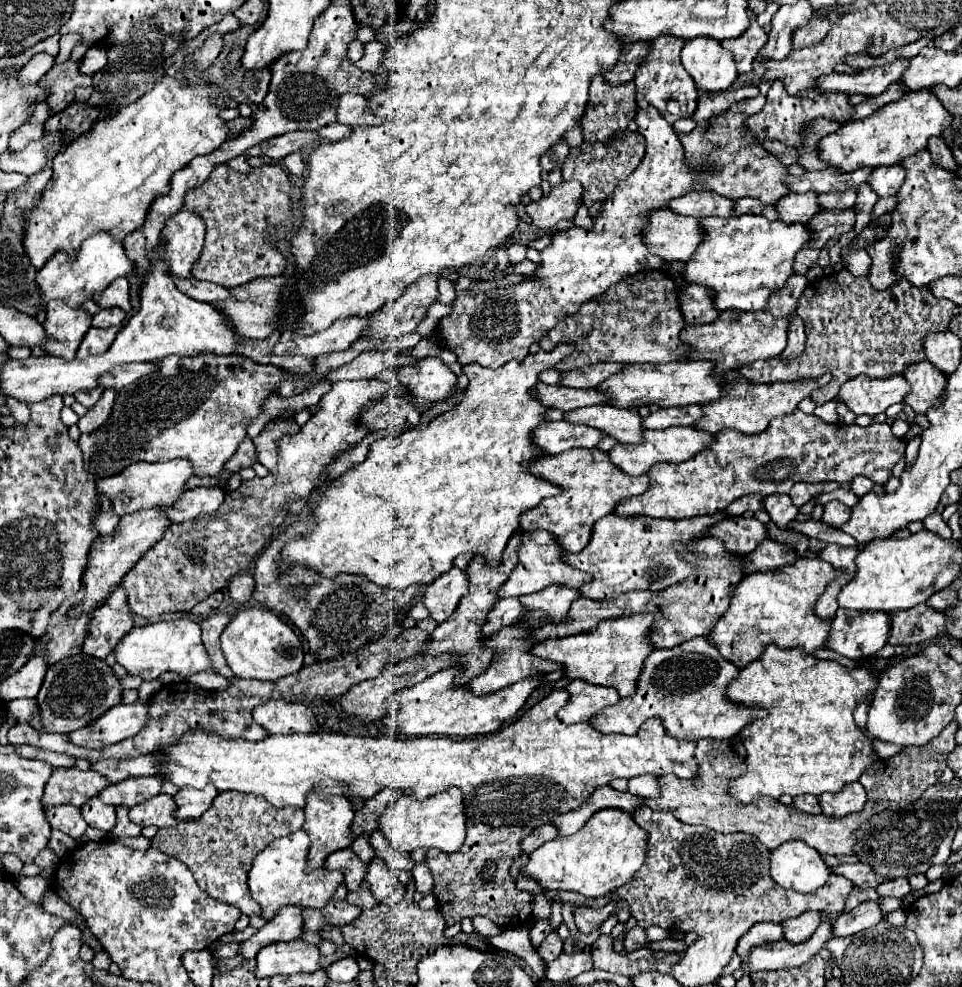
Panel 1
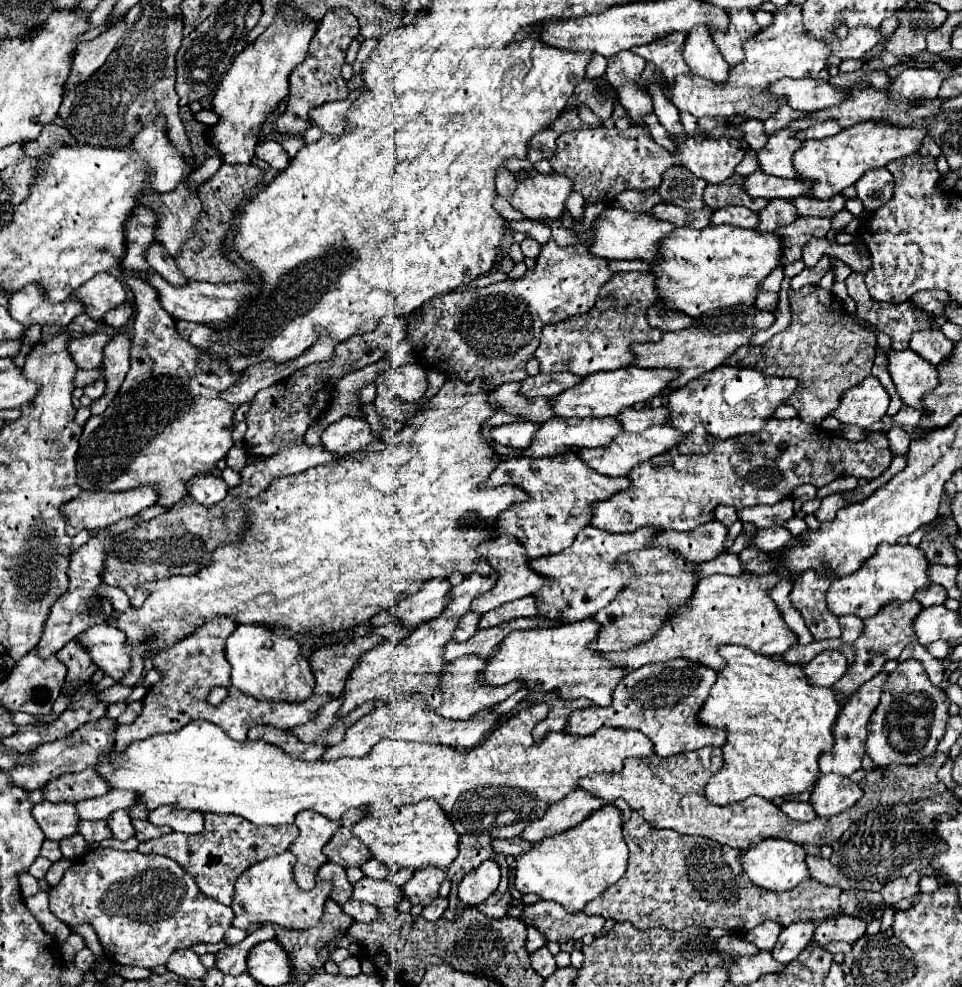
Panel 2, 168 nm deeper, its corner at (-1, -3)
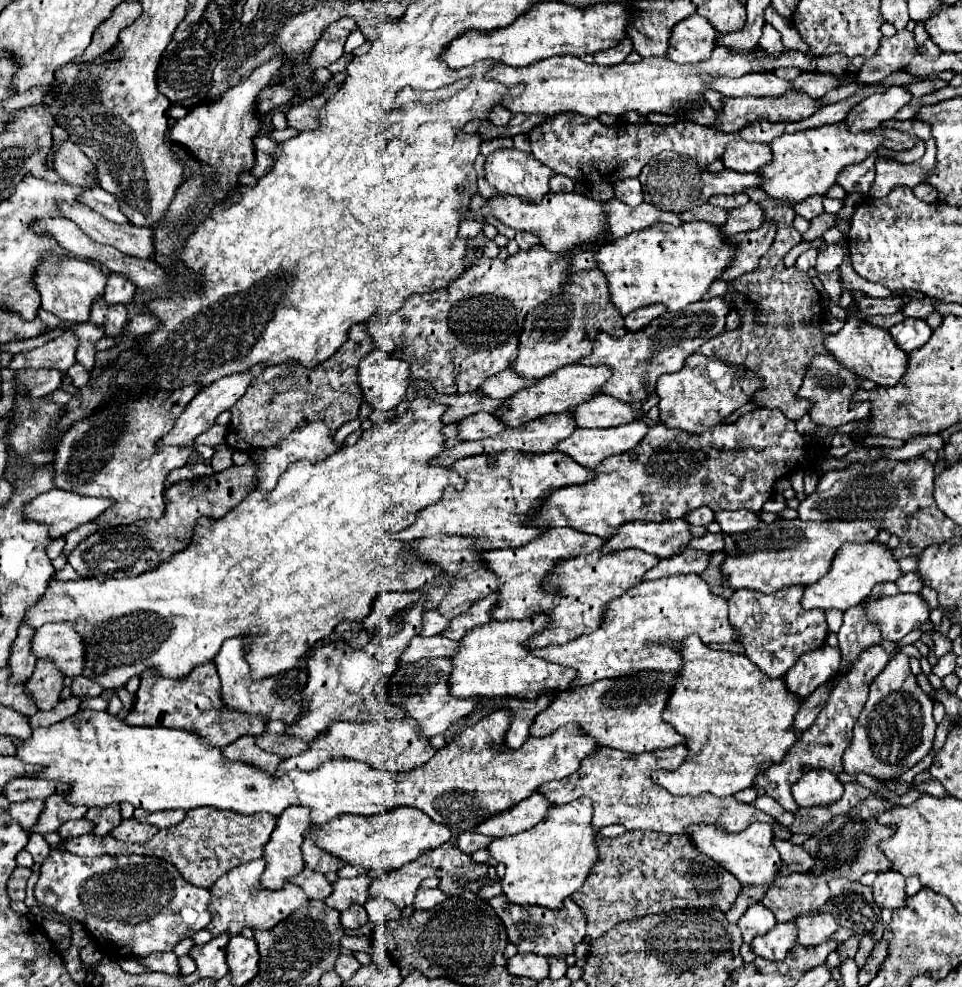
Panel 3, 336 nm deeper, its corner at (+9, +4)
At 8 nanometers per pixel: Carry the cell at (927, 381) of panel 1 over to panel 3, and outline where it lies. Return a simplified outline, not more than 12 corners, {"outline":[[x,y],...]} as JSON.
{"outline":[[858,317],[824,339],[862,379],[892,387],[908,355]]}

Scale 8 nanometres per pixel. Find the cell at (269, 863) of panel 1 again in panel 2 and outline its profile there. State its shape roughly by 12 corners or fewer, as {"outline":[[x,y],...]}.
{"outline":[[288,850],[236,880],[234,926],[310,928],[330,882],[304,892]]}

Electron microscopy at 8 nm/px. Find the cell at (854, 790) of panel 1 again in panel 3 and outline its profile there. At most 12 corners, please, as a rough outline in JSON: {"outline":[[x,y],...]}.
{"outline":[[810,769],[794,783],[798,807],[836,803],[844,793],[838,777]]}

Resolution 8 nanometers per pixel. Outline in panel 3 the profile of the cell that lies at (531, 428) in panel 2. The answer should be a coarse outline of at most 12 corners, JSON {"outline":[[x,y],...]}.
{"outline":[[490,413],[458,421],[458,439],[474,441],[504,429]]}

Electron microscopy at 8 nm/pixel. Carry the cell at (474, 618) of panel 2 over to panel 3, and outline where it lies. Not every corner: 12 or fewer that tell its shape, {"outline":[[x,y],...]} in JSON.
{"outline":[[436,609],[424,613],[422,637],[440,635],[448,627]]}

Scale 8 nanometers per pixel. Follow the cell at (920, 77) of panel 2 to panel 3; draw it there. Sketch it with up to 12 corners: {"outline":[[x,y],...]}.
{"outline":[[888,87],[854,105],[844,123],[850,131],[874,131],[892,119],[912,95]]}

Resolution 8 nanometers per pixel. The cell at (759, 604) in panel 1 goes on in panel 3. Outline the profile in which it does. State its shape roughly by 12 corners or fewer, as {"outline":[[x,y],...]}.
{"outline":[[698,575],[638,583],[594,633],[532,655],[572,685],[676,673],[672,645],[732,643],[726,599]]}

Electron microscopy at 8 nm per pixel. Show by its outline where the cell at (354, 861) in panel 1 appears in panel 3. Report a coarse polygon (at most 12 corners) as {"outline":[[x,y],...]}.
{"outline":[[304,869],[290,883],[304,889],[308,899],[324,901],[332,885],[322,873]]}

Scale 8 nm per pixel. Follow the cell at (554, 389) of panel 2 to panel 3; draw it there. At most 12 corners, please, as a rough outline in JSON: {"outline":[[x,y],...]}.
{"outline":[[500,371],[476,391],[490,399],[508,399],[534,381]]}

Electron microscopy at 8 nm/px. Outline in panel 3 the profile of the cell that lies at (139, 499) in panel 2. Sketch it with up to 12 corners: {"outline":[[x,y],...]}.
{"outline":[[62,489],[38,495],[24,519],[58,539],[96,519],[110,501]]}

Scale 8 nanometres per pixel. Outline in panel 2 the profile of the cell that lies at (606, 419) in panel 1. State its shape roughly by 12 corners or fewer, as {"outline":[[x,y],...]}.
{"outline":[[550,418],[524,456],[548,458],[568,446],[608,446],[616,418]]}

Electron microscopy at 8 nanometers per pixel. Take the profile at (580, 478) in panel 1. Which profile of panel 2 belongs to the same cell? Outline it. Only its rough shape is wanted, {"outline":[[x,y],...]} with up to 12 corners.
{"outline":[[576,452],[502,460],[490,486],[530,500],[498,516],[534,560],[570,548],[630,480]]}

